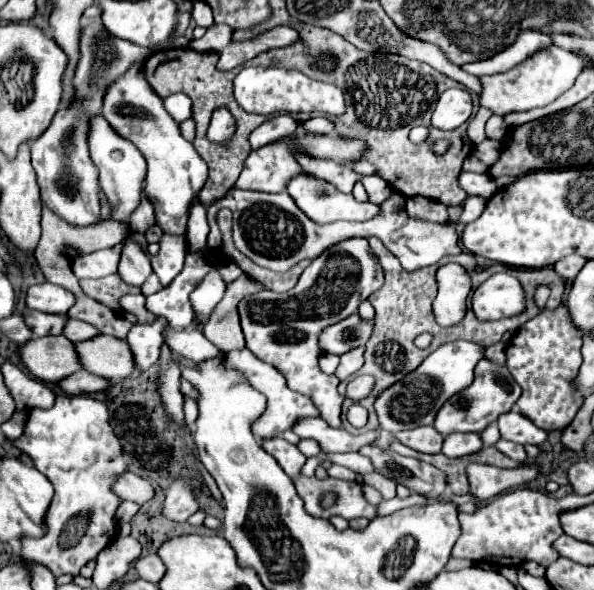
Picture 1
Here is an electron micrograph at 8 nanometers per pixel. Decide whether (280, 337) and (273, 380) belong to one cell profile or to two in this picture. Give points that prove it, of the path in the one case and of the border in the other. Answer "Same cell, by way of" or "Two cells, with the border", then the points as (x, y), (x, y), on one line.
Two cells, with the border (246, 348), (250, 349), (261, 361), (272, 365), (277, 371), (280, 371), (287, 380), (287, 385), (292, 390), (309, 397), (319, 410), (320, 418)

